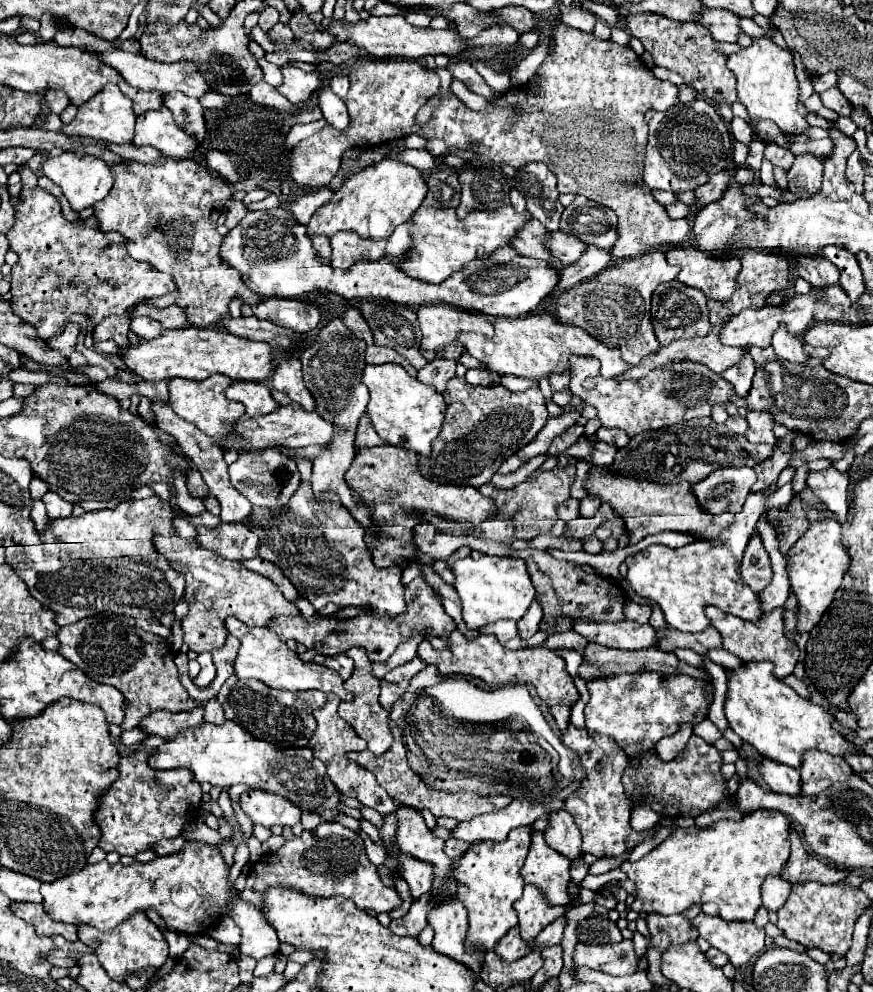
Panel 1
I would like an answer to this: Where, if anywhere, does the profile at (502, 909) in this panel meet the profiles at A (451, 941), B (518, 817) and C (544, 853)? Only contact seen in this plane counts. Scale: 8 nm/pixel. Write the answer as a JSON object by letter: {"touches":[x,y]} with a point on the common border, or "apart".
{"A":{"touches":[467,927]},"B":{"touches":[507,835]},"C":{"touches":[525,858]}}

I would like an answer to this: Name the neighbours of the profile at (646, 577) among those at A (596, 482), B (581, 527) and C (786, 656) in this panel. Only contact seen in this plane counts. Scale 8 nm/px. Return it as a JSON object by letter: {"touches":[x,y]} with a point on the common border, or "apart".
{"A":{"touches":[721,534]},"B":"apart","C":{"touches":[731,614]}}

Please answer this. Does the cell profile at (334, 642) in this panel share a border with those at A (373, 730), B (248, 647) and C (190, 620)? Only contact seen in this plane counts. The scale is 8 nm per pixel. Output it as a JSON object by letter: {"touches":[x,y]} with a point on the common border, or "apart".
{"A":{"touches":[364,651]},"B":{"touches":[276,634]},"C":{"touches":[284,615]}}

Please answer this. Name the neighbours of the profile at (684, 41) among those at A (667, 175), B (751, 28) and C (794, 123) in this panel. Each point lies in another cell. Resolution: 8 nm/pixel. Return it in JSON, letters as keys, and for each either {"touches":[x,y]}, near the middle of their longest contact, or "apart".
{"A":{"touches":[707,99]},"B":"apart","C":{"touches":[735,77]}}

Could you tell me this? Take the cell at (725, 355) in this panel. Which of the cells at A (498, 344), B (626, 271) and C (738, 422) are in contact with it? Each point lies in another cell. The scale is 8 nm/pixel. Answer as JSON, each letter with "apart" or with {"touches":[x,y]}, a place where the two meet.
{"A":{"touches":[625,371]},"B":{"touches":[648,356]},"C":"apart"}

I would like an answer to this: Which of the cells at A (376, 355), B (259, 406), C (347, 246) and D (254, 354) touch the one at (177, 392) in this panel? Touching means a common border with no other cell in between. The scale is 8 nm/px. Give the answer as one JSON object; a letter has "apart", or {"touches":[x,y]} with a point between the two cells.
{"A":"apart","B":{"touches":[234,400]},"C":"apart","D":{"touches":[202,378]}}

